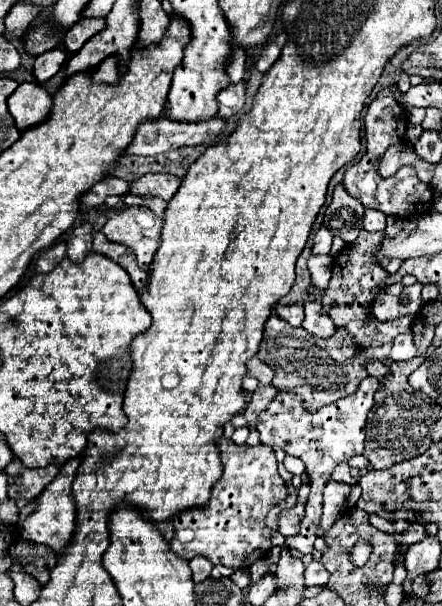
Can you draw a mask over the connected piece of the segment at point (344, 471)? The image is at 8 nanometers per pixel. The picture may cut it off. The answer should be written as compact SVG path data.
M344 461L337 465L331 475L334 481L343 482L349 485L355 485L358 479L353 479L350 474L350 466L347 461Z

